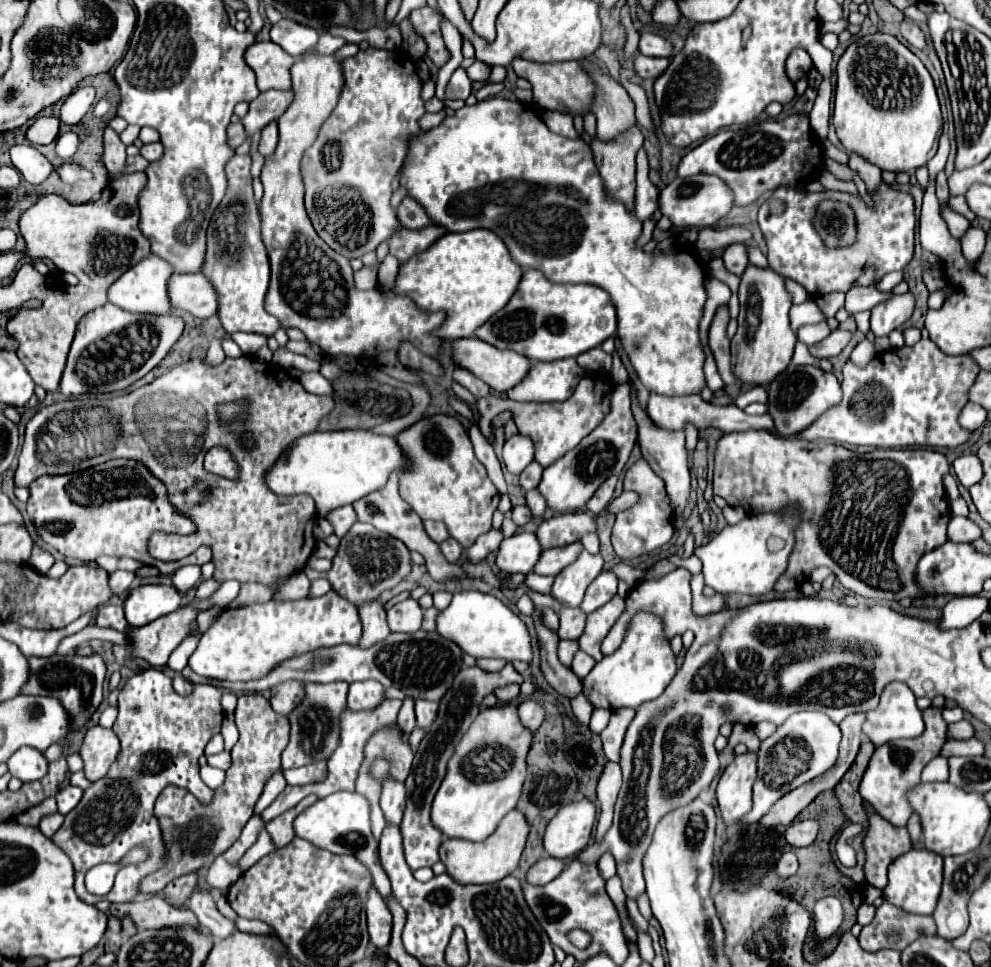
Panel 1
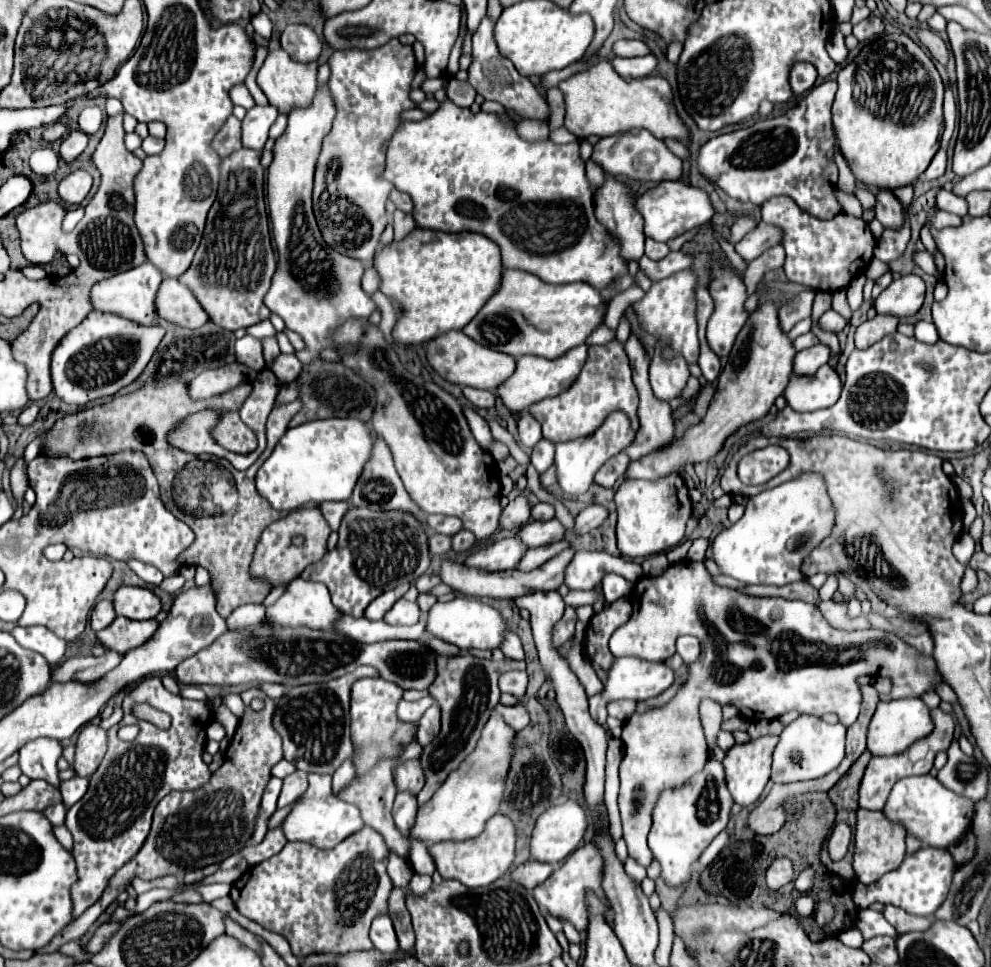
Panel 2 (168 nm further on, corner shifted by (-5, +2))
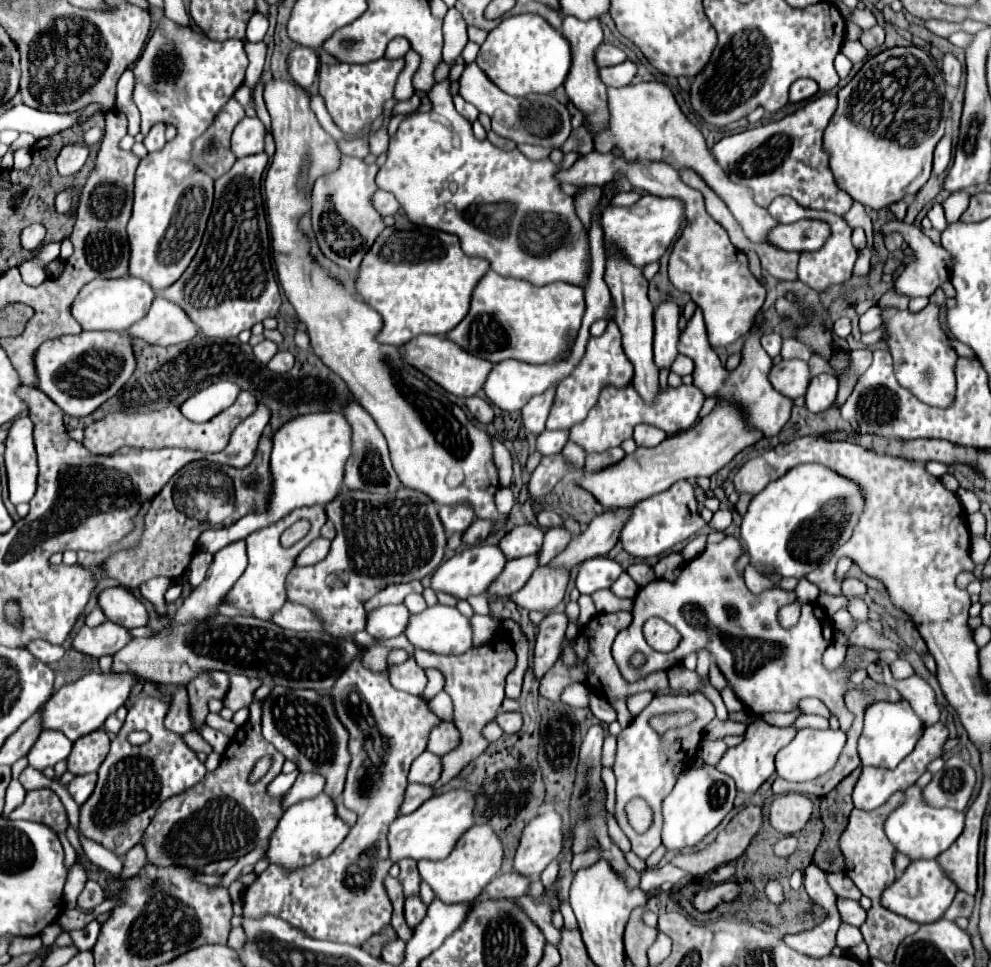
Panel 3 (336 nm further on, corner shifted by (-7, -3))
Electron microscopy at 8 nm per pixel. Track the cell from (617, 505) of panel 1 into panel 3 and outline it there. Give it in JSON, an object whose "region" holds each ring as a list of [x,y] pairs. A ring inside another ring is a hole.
{"region":[[[550,528],[550,530],[546,530],[546,534],[544,534],[544,546],[538,552],[540,564],[542,566],[548,564],[556,554],[560,554],[568,546],[568,542],[572,538],[574,538],[572,532],[568,532],[566,528]]]}

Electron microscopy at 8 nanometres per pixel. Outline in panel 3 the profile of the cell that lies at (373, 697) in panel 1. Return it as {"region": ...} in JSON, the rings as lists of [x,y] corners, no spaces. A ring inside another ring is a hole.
{"region":[[[360,658],[352,662],[352,666],[348,666],[348,670],[336,680],[336,686],[330,690],[330,694],[332,698],[336,698],[336,712],[340,714],[340,720],[350,732],[348,748],[352,754],[352,762],[348,768],[342,800],[346,808],[356,810],[358,822],[350,830],[348,838],[328,858],[318,858],[312,866],[302,866],[298,870],[284,870],[282,866],[270,864],[250,886],[246,886],[242,908],[246,918],[264,918],[270,914],[290,922],[294,928],[302,930],[310,938],[362,946],[374,934],[378,934],[390,924],[392,902],[388,898],[388,892],[384,890],[384,878],[388,876],[388,870],[392,868],[394,862],[388,858],[386,834],[388,826],[398,816],[398,808],[408,784],[406,776],[410,764],[416,756],[420,756],[426,750],[428,734],[432,726],[436,726],[438,718],[428,710],[426,702],[420,700],[418,696],[392,688],[392,684],[386,678],[386,672],[374,674],[366,670],[360,664]]]}

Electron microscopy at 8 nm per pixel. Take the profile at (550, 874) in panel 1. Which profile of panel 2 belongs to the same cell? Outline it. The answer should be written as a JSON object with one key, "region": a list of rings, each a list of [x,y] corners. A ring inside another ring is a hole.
{"region":[[[526,861],[522,865],[518,865],[510,877],[514,877],[514,881],[518,881],[518,885],[526,885],[526,889],[534,889],[536,885],[544,883],[552,873],[552,867],[548,863],[540,863],[540,861]]]}

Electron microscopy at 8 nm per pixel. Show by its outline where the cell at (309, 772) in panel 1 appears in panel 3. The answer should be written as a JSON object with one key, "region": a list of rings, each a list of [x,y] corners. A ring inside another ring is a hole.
{"region":[[[320,792],[316,798],[302,800],[284,812],[276,830],[272,832],[266,858],[272,864],[280,864],[284,868],[300,868],[312,864],[318,856],[332,854],[338,844],[348,836],[348,832],[350,826],[336,814],[334,800],[328,794]]]}

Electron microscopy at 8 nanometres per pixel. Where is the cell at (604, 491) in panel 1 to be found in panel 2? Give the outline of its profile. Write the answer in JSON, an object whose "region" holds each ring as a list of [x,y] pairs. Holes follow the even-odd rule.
{"region":[[[622,451],[618,457],[612,457],[610,461],[606,461],[606,465],[602,465],[602,471],[596,473],[594,481],[602,487],[614,487],[614,483],[624,475],[628,463],[630,463],[630,457],[626,457],[626,453]]]}

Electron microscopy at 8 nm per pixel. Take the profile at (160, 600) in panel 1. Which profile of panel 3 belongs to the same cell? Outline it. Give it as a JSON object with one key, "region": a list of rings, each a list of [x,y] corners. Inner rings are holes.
{"region":[[[122,586],[106,588],[104,592],[100,592],[98,602],[108,620],[112,620],[128,630],[148,624],[148,610],[146,610],[144,602]]]}

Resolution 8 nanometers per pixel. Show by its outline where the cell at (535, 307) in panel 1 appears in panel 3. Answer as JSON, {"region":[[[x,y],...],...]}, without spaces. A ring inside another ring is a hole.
{"region":[[[490,270],[472,294],[468,316],[448,334],[448,338],[470,354],[494,364],[508,358],[528,364],[548,364],[570,350],[580,330],[584,312],[586,302],[582,286],[566,282],[534,286],[526,280],[506,278]]]}

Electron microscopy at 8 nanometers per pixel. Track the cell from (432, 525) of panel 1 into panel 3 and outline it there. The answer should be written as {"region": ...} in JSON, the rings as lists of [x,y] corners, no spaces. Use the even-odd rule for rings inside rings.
{"region":[[[442,506],[438,510],[438,516],[442,520],[442,526],[446,530],[446,534],[454,534],[454,532],[464,532],[472,520],[474,514],[472,510],[468,510],[468,506]]]}

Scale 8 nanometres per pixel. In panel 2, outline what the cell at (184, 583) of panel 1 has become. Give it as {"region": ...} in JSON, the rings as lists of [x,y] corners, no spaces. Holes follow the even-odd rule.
{"region":[[[172,575],[172,577],[166,577],[162,583],[160,583],[160,589],[162,591],[168,591],[168,593],[178,593],[184,585],[184,577],[182,575]]]}

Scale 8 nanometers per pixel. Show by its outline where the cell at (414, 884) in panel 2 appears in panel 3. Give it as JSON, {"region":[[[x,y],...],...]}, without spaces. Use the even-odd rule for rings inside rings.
{"region":[[[420,894],[408,896],[406,898],[406,906],[404,906],[404,914],[406,914],[408,926],[416,928],[420,924],[420,918],[424,918],[424,910],[426,910],[426,904],[422,902]]]}

